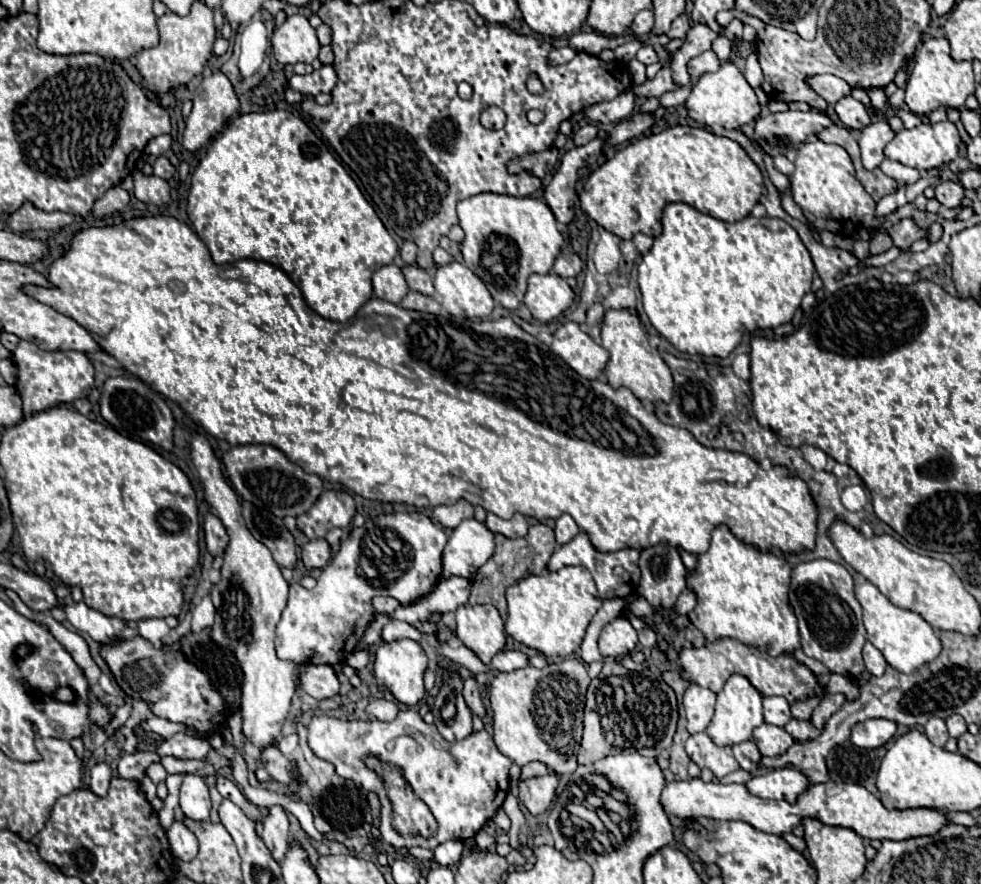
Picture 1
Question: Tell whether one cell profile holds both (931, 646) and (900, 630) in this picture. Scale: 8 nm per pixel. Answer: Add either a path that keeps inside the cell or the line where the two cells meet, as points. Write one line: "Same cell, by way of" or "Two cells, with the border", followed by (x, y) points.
Same cell, by way of (929, 648)

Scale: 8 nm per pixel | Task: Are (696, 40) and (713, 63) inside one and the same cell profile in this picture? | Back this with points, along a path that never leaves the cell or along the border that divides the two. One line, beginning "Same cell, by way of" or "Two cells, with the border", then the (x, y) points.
Two cells, with the border (693, 81), (688, 76), (689, 61), (693, 57), (697, 57), (697, 55), (701, 55), (701, 53), (711, 49)

